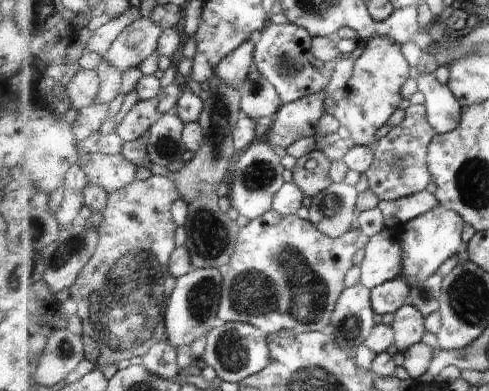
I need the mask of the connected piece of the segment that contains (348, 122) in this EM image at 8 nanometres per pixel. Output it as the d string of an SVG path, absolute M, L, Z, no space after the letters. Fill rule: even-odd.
M376 36L363 43L364 52L356 60L353 78L349 81L347 97L339 101L335 115L352 132L351 144L375 146L377 132L391 120L403 100L403 87L411 78L409 60L402 44L394 38Z

